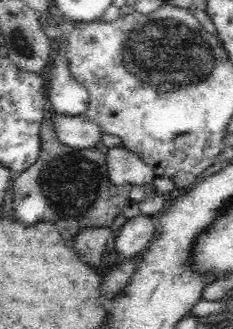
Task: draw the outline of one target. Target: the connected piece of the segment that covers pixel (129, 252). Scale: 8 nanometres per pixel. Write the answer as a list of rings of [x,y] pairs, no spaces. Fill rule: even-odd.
[[[139,215],[128,221],[116,233],[116,251],[124,259],[137,257],[150,244],[155,233],[156,217]]]

